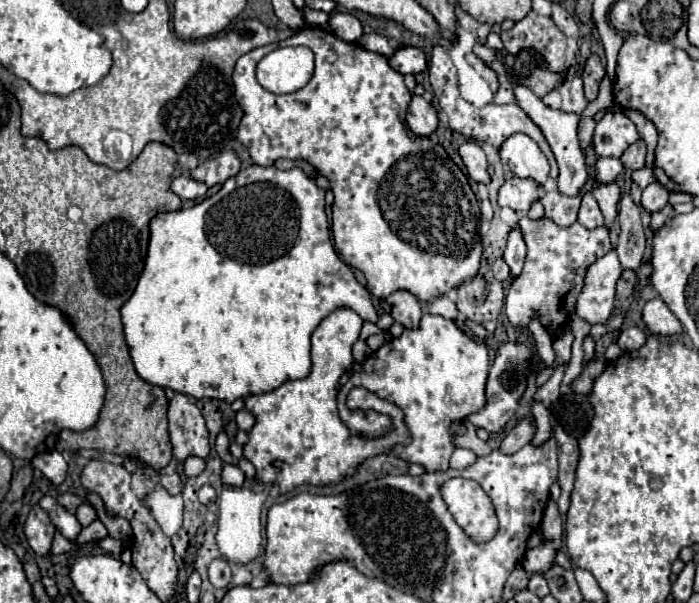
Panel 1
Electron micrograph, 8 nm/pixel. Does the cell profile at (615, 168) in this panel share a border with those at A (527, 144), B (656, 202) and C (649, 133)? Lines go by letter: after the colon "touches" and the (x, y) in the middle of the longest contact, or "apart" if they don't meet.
A: apart
B: apart
C: apart

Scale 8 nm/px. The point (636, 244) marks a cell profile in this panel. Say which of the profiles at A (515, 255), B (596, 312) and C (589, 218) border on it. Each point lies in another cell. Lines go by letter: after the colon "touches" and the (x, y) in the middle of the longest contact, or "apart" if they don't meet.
A: apart
B: touches (619, 260)
C: apart

